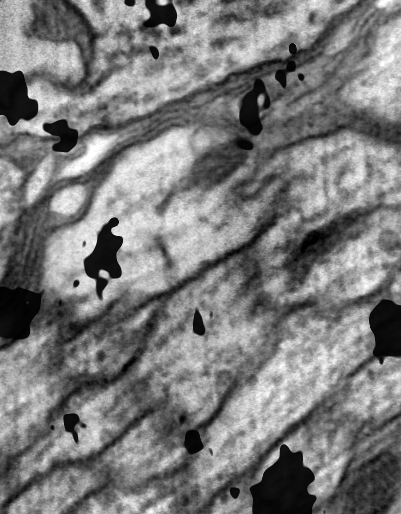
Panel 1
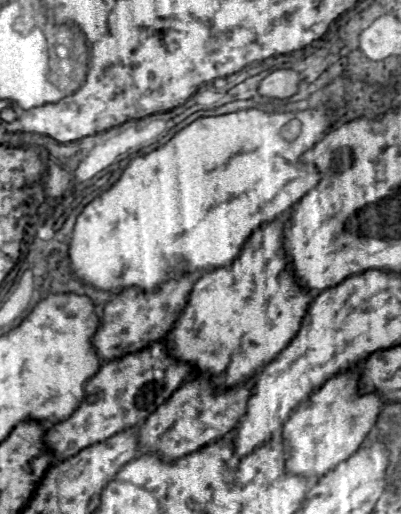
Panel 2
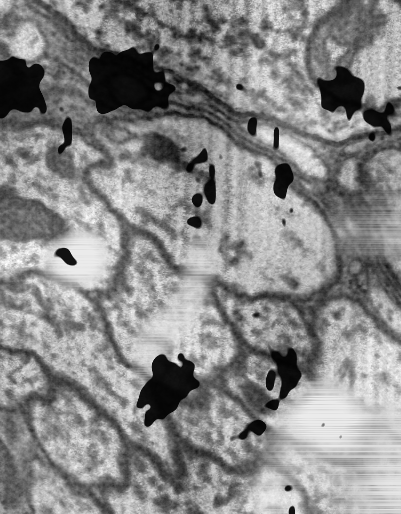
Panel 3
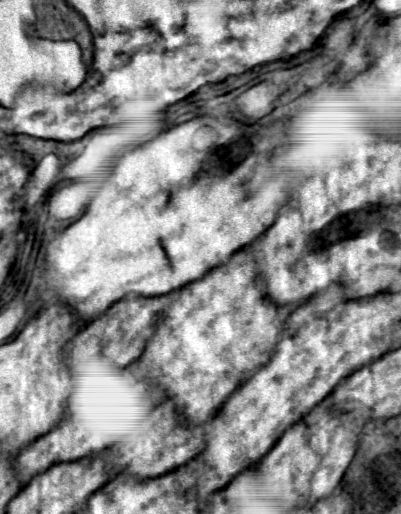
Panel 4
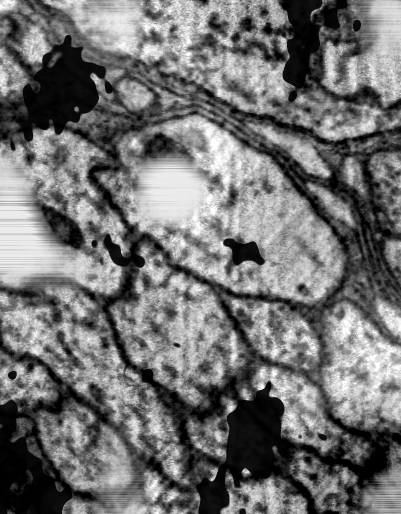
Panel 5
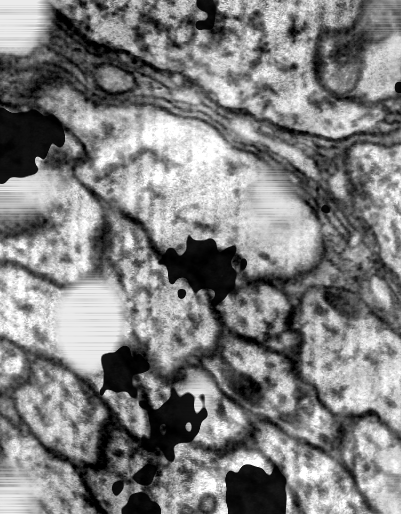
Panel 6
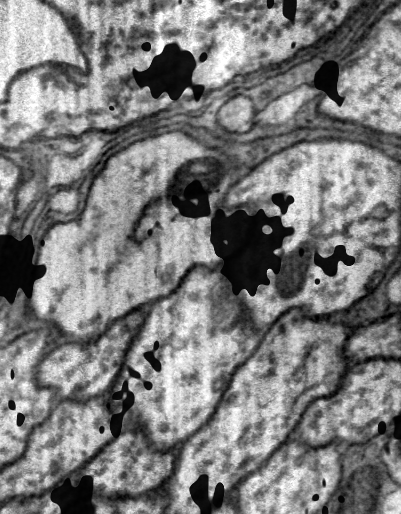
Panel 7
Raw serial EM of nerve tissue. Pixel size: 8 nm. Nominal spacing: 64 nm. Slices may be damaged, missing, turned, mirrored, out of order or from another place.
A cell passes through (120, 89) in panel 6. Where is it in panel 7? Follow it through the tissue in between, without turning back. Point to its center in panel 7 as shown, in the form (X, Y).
(236, 116)

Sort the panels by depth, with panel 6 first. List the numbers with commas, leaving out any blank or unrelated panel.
6, 2, 3, 5, 4, 1, 7

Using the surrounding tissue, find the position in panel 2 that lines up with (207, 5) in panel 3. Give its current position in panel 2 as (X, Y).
(193, 5)

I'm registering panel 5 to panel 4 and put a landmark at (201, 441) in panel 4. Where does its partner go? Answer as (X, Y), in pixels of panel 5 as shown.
(199, 441)

